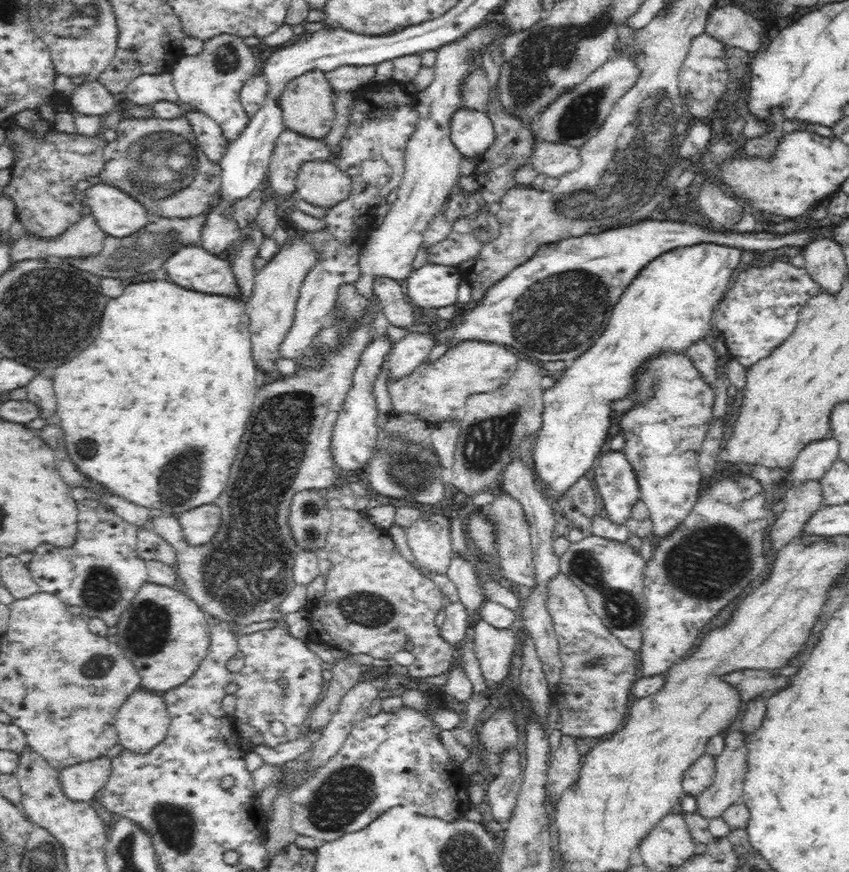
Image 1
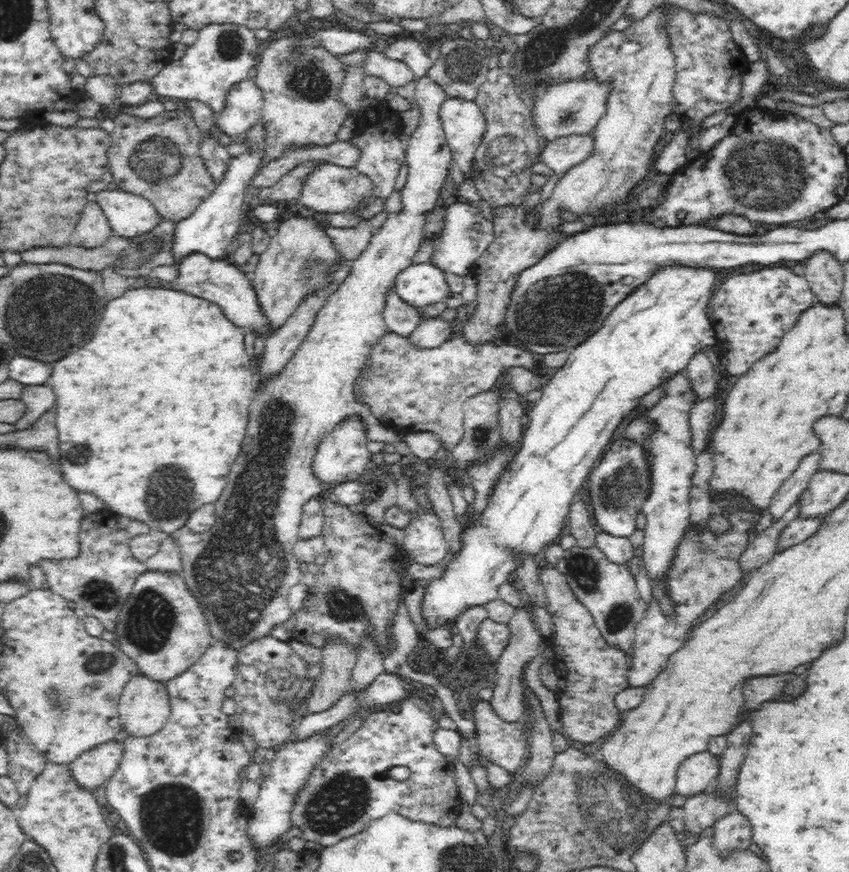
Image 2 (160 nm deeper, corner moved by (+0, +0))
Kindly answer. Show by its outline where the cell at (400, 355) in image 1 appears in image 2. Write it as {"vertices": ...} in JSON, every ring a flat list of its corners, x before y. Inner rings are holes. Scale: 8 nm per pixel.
{"vertices":[[427,317,410,336,410,343,420,348,436,348,438,345,450,341,453,336,454,323,440,317]]}

